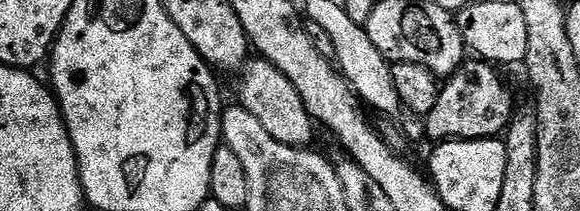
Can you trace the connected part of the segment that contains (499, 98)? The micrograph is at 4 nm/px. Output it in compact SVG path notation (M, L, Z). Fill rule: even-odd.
M471 60L442 83L433 112L425 116L426 137L434 140L493 138L506 131L512 117L511 94L503 87L494 65ZM475 61L475 62L471 62ZM471 62L471 63L470 63Z

